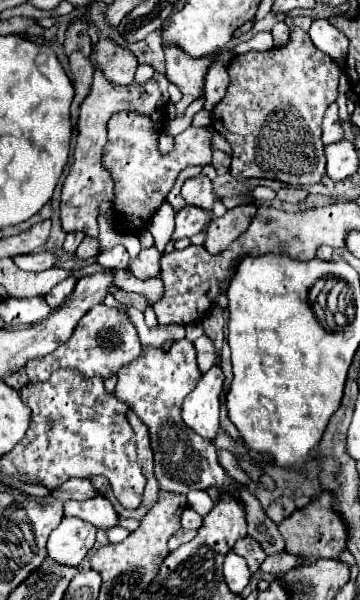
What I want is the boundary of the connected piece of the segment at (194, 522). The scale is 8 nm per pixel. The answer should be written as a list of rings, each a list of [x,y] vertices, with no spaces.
[[[191,507],[185,509],[183,515],[181,515],[181,527],[183,527],[183,529],[197,531],[197,529],[201,527],[201,521],[203,521],[203,517],[201,517],[199,513],[195,513]]]

